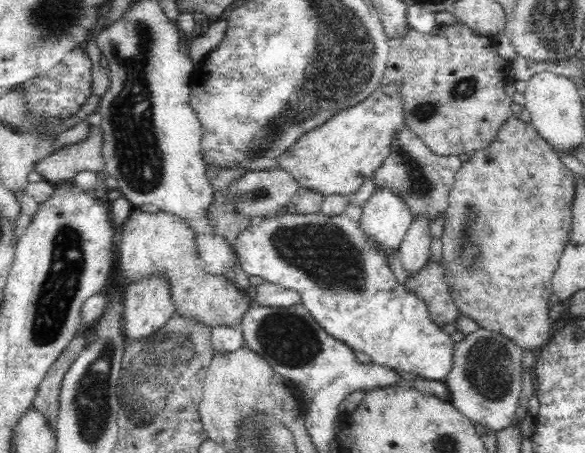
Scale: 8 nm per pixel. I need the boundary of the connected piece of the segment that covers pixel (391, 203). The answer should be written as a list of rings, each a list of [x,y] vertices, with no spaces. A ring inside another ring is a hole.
[[[375,189],[364,204],[358,224],[367,241],[388,261],[388,255],[399,250],[413,221],[410,208],[403,199],[390,190]]]

